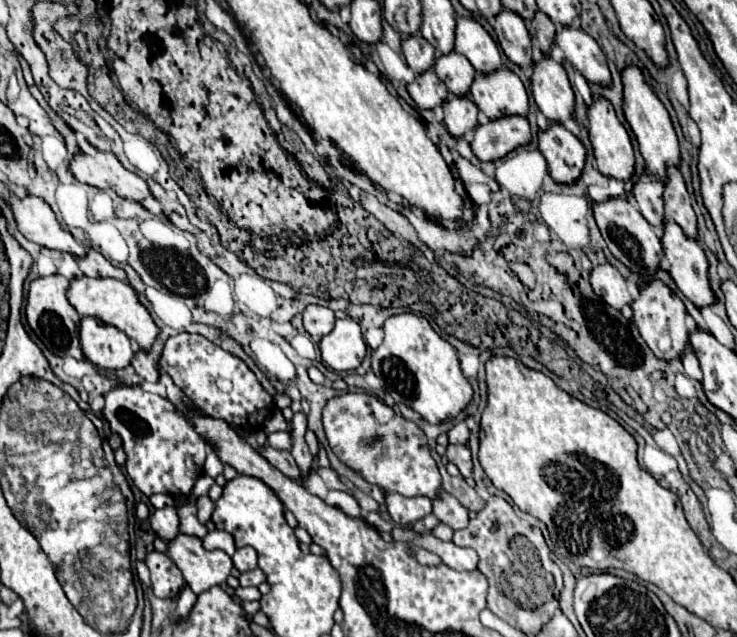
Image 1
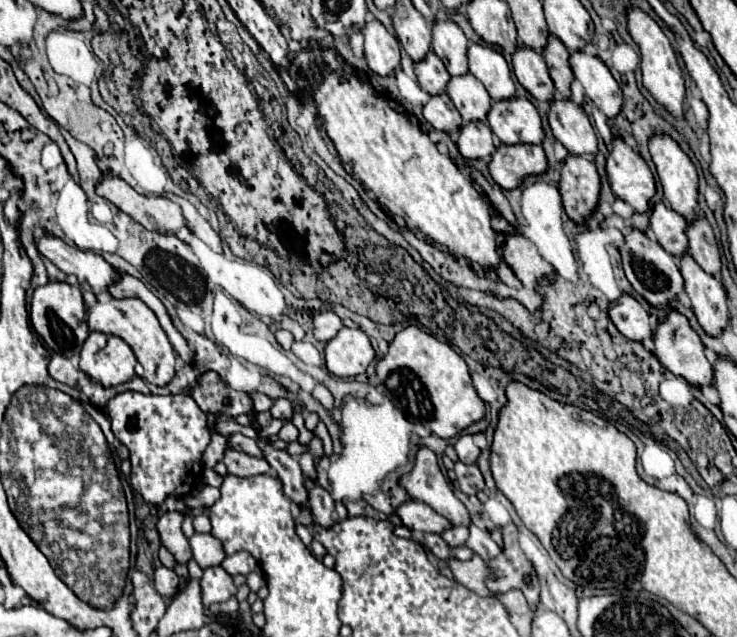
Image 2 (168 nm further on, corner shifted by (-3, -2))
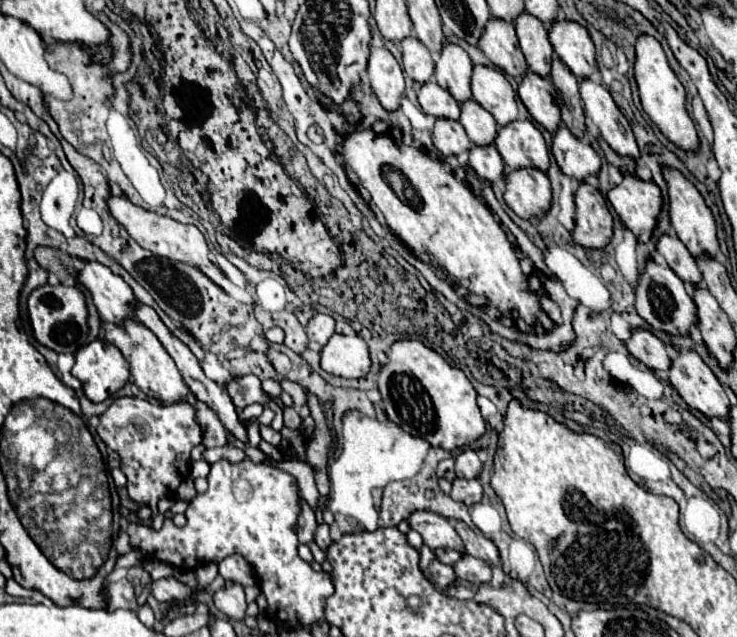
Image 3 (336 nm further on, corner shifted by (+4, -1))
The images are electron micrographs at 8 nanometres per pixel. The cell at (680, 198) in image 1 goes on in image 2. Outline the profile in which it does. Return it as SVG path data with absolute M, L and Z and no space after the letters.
M705 218L691 222L687 226L687 238L689 238L689 254L695 258L695 262L709 274L717 276L721 270L721 258L709 222Z

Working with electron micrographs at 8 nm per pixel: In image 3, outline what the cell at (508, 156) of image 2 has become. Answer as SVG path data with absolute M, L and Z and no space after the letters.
M518 169L506 173L504 201L522 219L540 219L550 211L552 189L550 181L538 169Z

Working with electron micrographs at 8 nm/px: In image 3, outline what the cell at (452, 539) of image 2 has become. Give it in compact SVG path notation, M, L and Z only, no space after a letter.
M438 549L436 551L436 559L440 561L440 563L444 563L444 565L454 565L456 561L460 561L460 553L458 551L448 551L448 549Z

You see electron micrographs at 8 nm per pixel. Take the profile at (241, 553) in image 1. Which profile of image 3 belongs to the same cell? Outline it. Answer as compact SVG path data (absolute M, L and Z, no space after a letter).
M230 555L226 557L224 561L218 563L218 569L220 569L220 575L226 579L226 581L232 581L232 583L240 583L240 585L254 585L254 573L252 573L252 567L248 565L248 561L244 561L244 557L240 555Z

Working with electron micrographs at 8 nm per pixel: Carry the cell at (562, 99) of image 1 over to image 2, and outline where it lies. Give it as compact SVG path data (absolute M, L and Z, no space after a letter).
M571 98L551 100L549 104L549 126L553 136L571 152L593 156L597 152L597 138L585 110Z

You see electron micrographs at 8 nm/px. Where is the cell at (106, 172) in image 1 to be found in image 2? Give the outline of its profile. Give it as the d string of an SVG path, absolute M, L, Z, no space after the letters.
M103 174L95 182L95 192L111 200L119 210L143 224L147 230L159 230L175 234L179 226L185 226L181 208L165 196L145 196L133 190L125 180L115 174Z

